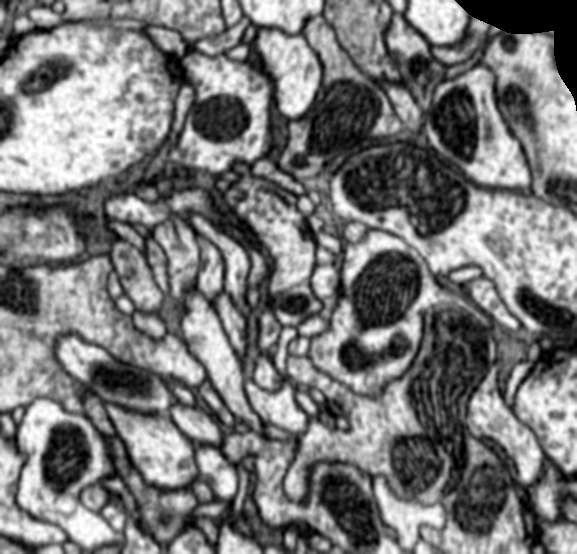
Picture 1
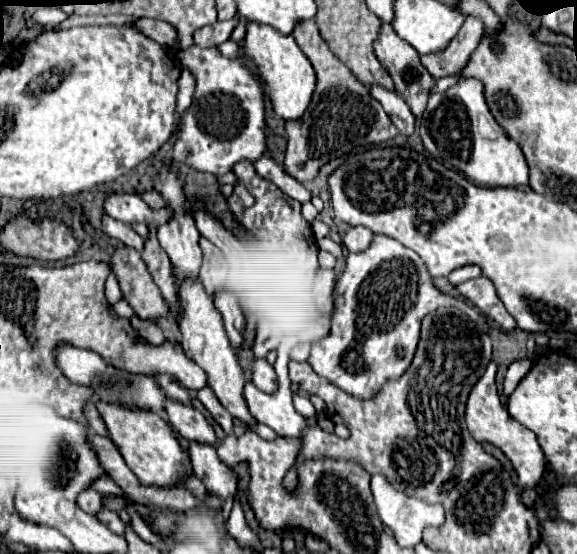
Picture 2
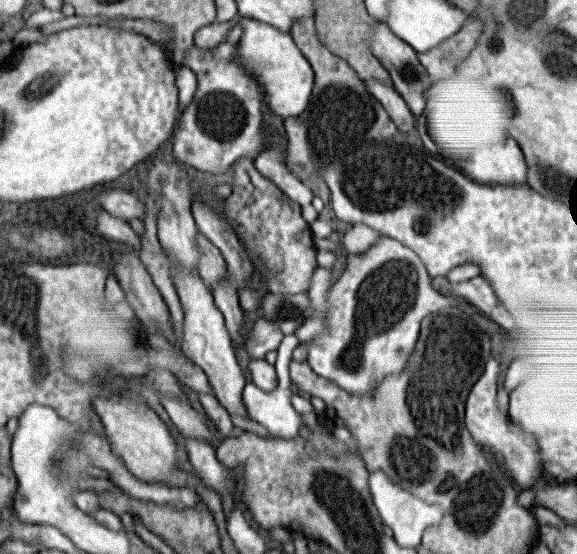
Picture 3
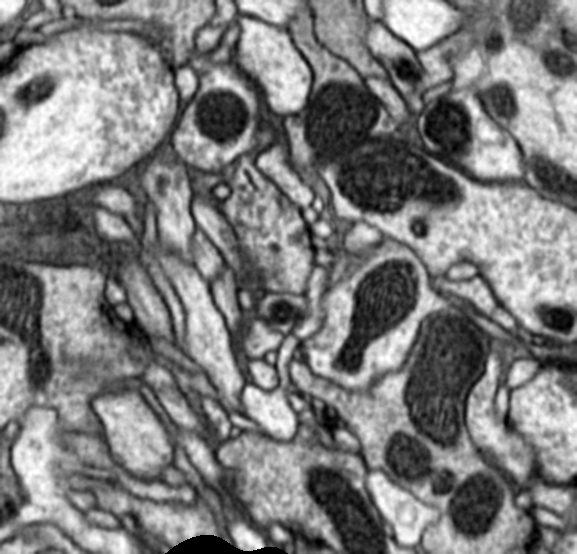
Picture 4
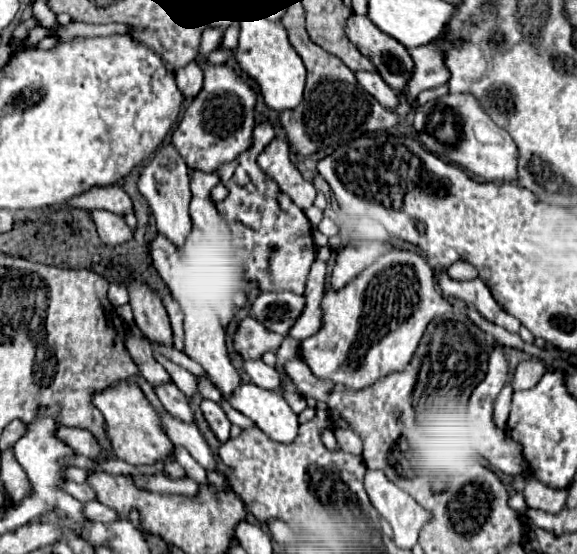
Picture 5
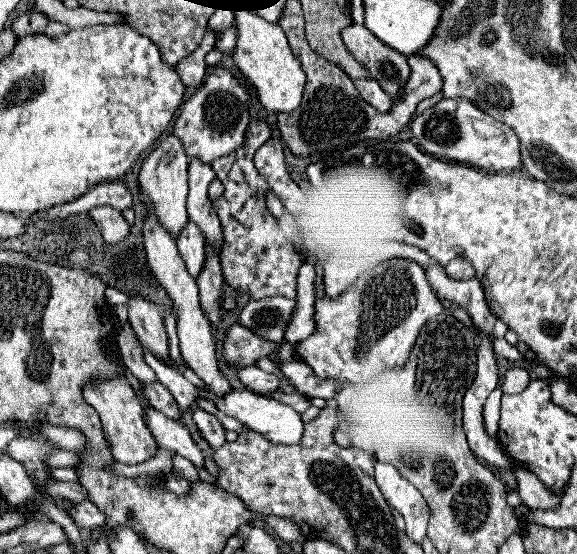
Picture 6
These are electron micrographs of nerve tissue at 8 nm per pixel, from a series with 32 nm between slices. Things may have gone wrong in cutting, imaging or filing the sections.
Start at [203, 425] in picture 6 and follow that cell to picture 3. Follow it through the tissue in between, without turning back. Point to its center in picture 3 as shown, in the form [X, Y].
[221, 417]

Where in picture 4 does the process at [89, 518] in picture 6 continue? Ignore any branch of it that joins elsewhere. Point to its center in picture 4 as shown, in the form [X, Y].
[95, 517]

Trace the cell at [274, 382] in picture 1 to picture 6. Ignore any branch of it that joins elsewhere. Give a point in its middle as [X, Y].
[253, 378]

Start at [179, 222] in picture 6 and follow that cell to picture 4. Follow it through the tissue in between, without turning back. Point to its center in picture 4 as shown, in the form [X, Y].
[166, 180]

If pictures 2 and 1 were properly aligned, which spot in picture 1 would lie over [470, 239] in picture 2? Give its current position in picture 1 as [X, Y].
[469, 240]

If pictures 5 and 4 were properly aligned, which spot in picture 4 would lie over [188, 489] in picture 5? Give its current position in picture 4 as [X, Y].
[184, 493]

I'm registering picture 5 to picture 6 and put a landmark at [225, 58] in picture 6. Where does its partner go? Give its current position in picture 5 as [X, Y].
[224, 60]

